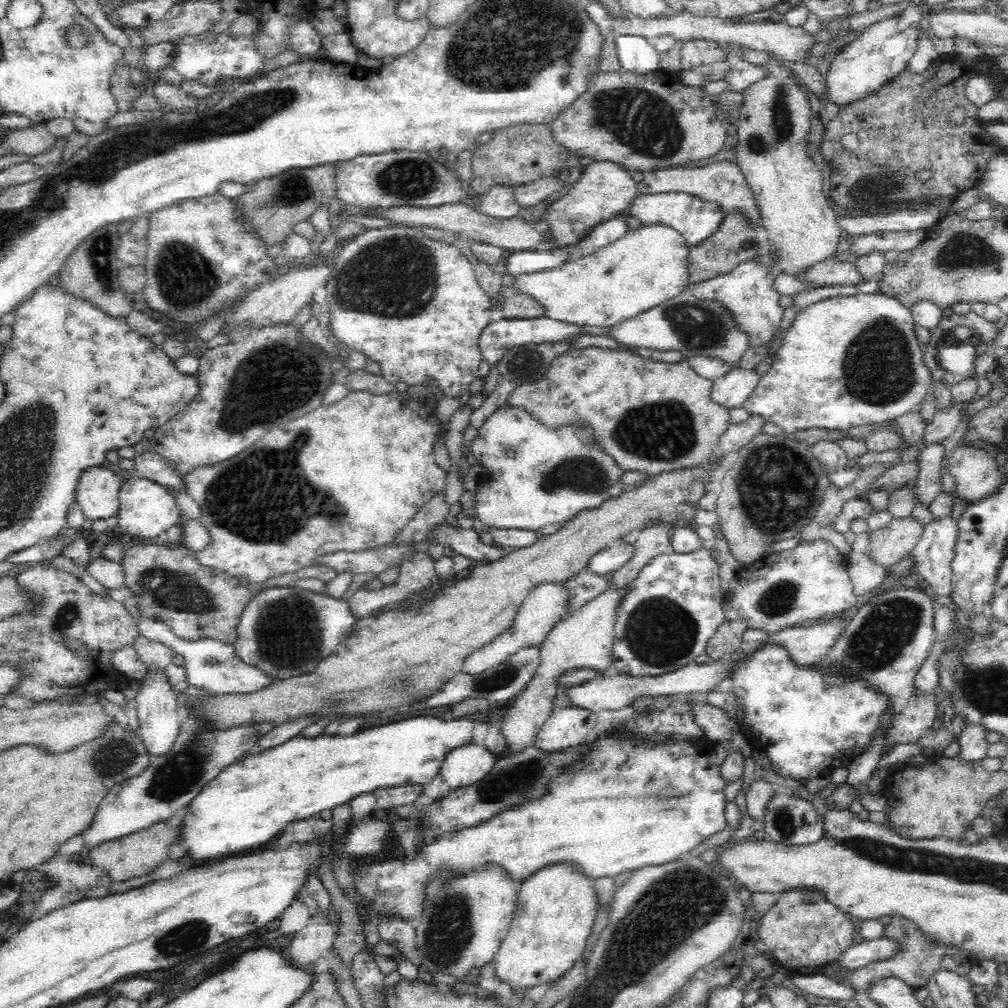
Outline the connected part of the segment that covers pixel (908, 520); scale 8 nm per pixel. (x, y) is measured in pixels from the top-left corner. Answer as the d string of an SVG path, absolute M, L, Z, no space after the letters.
M911 516L892 519L883 529L871 531L871 549L878 564L888 566L900 556L913 552L925 526Z

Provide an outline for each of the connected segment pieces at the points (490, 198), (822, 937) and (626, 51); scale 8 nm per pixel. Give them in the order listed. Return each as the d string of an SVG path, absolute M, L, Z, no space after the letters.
M498 182L488 191L480 194L480 206L477 210L499 219L516 217L522 206L516 200L515 191L514 186Z
M814 891L783 892L777 907L761 918L757 932L781 966L802 975L818 973L824 964L841 957L859 937L858 922Z
M620 35L615 47L622 68L639 75L657 70L660 53L653 45L653 41L641 36Z

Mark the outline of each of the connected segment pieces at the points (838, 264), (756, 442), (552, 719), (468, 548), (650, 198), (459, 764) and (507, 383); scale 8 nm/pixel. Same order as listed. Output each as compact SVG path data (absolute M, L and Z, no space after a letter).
M832 258L822 261L807 272L804 280L814 286L833 286L835 289L846 284L858 284L864 280L863 274L857 269L856 262L846 258Z
M758 433L737 454L738 458L735 458L735 462L720 482L721 490L717 496L716 511L729 551L744 566L764 556L764 545L796 536L816 514L830 483L824 465L813 455L811 447L786 434Z
M578 707L554 708L536 734L538 748L554 750L580 744L597 725L594 711Z
M444 523L437 528L432 528L436 532L436 537L442 546L449 546L460 555L468 558L481 561L483 559L498 562L504 560L516 548L504 548L497 544L486 545L480 541L479 533L476 529L464 530L462 528L455 528Z
M676 191L639 194L628 210L641 221L642 225L664 224L675 228L682 233L690 248L700 246L700 244L706 242L705 240L719 229L720 223L726 216L725 209L721 204L702 200L692 193Z
M472 741L450 748L440 764L439 773L449 788L474 784L488 774L494 764L494 754L485 745Z
M572 342L549 343L542 344L523 344L522 346L513 346L509 348L504 356L496 363L498 371L497 384L492 394L486 398L485 402L472 411L469 424L476 429L480 428L480 424L484 422L486 416L490 416L498 406L506 403L515 388L521 384L532 384L536 382L549 368L552 361L560 355L570 352L578 351Z

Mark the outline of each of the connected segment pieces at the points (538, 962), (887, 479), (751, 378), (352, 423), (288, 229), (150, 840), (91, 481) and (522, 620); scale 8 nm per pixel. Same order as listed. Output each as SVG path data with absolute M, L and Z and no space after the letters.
M573 860L538 868L518 883L518 891L514 918L492 964L502 983L523 990L551 983L574 966L584 952L600 902L594 879Z
M918 460L896 462L888 467L882 467L880 472L868 476L868 486L854 492L854 499L868 503L870 494L874 492L888 492L900 490L909 481L916 481L919 475Z
M732 368L713 380L712 399L728 410L740 408L750 398L760 379L755 368Z
M398 389L390 390L382 395L366 390L349 391L345 398L332 403L323 403L308 414L296 417L294 420L275 426L264 433L254 444L244 448L242 452L216 462L216 464L198 464L190 472L182 474L185 480L189 495L200 505L202 524L209 530L212 542L204 550L190 550L192 556L198 563L205 567L216 568L216 570L225 571L234 574L236 579L241 575L248 578L248 585L251 589L264 586L266 580L273 575L282 575L283 573L293 573L301 568L308 567L310 558L344 550L356 552L375 548L382 542L392 540L392 536L408 524L408 520L420 510L433 496L443 493L445 474L435 463L435 444L445 442L449 431L449 423L441 422L436 414L438 400L434 394L420 394L412 396Z
M334 163L321 164L313 168L294 168L277 176L258 180L247 186L248 192L232 199L234 223L240 231L256 241L267 251L293 232L294 226L308 220L310 214L329 202L337 193L334 181Z
M164 822L158 823L148 830L103 842L83 853L81 858L87 864L92 864L94 868L98 866L100 870L104 870L106 872L104 876L108 876L114 882L124 882L124 880L131 878L142 877L148 875L158 862L162 862L166 858L168 847L174 842L178 828L179 826L170 829L166 827Z
M112 467L87 468L79 480L76 500L88 522L117 516L120 510L119 492L124 478Z
M546 580L543 584L534 586L520 604L512 625L505 629L504 632L500 632L494 640L485 644L483 648L472 652L464 660L462 670L468 674L480 674L482 670L495 666L512 656L512 654L520 652L522 648L541 646L550 631L554 630L560 622L570 618L574 612L572 600L574 600L574 590L570 589L567 583L556 583L555 580Z

